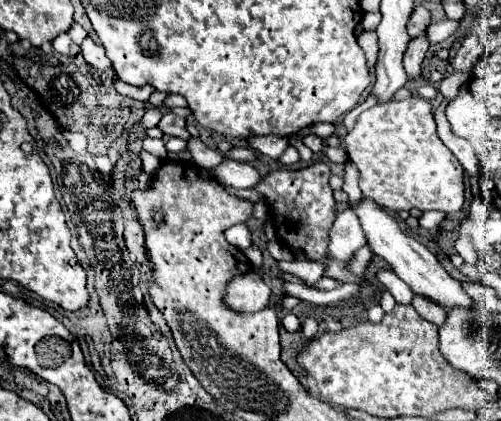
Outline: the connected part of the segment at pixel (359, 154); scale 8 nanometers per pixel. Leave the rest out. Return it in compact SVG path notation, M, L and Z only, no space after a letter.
M411 95L405 101L379 103L367 111L363 111L355 123L355 127L345 135L345 149L349 161L359 169L359 189L363 197L377 201L381 207L389 211L443 211L447 215L455 215L461 211L465 203L465 185L463 185L463 167L457 157L443 145L437 137L435 119L431 103L419 95Z

